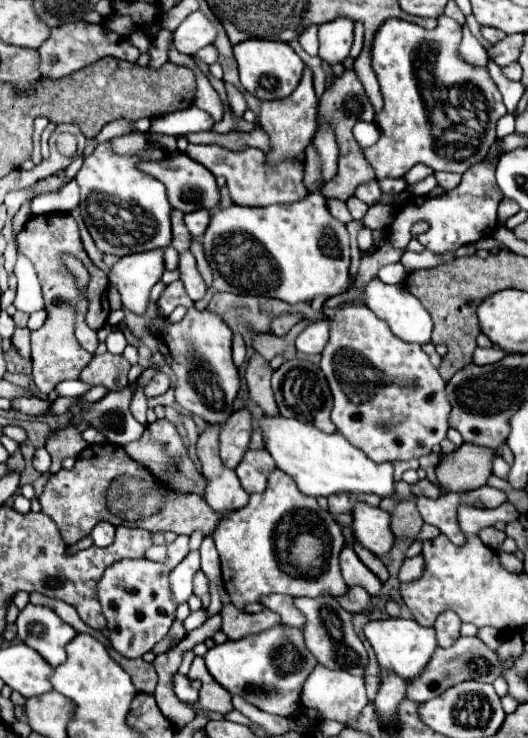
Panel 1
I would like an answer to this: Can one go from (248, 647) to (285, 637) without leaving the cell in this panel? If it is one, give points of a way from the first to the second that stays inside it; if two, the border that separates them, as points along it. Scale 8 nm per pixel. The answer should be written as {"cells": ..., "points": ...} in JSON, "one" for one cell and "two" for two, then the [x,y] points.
{"cells":"one","points":[[263,641]]}

